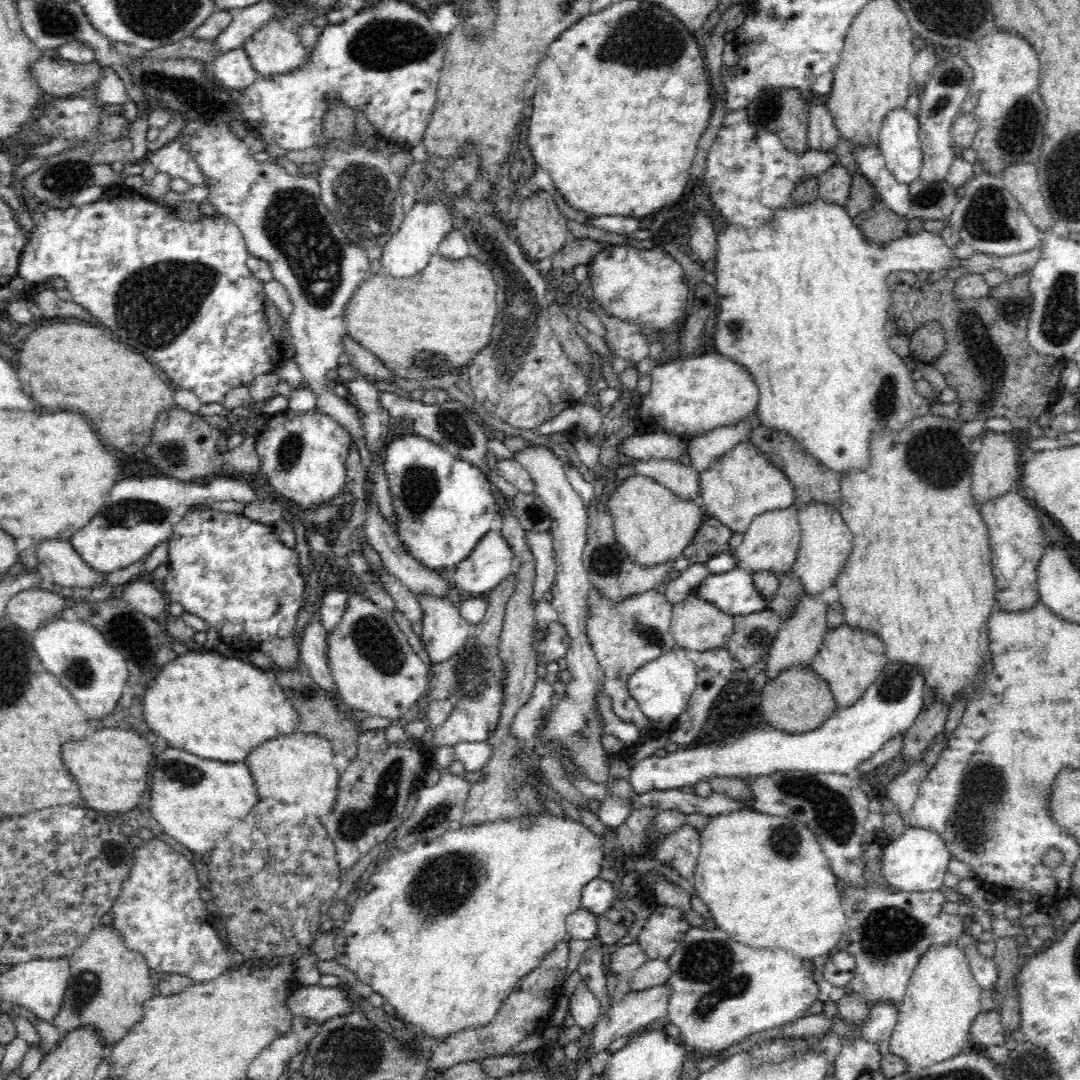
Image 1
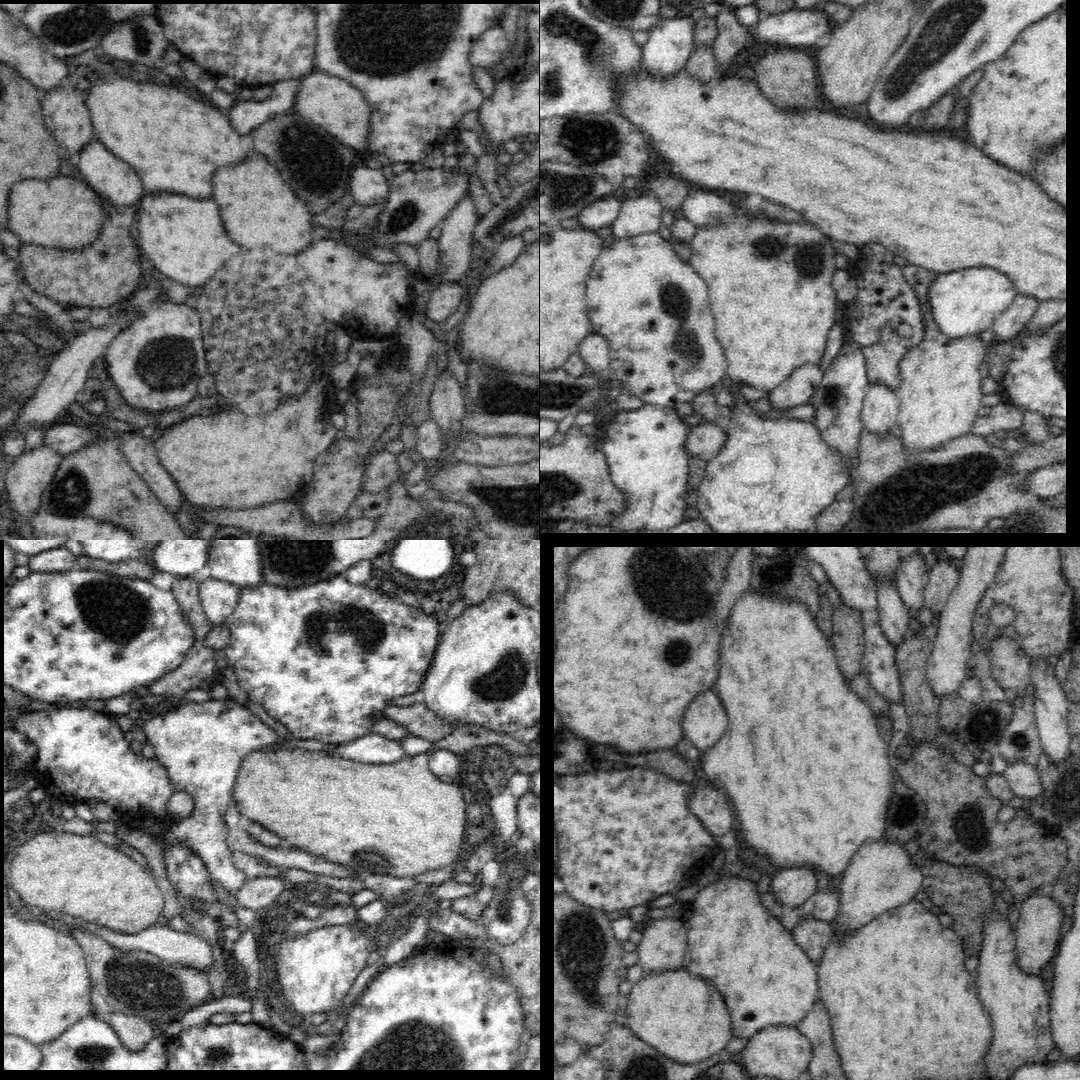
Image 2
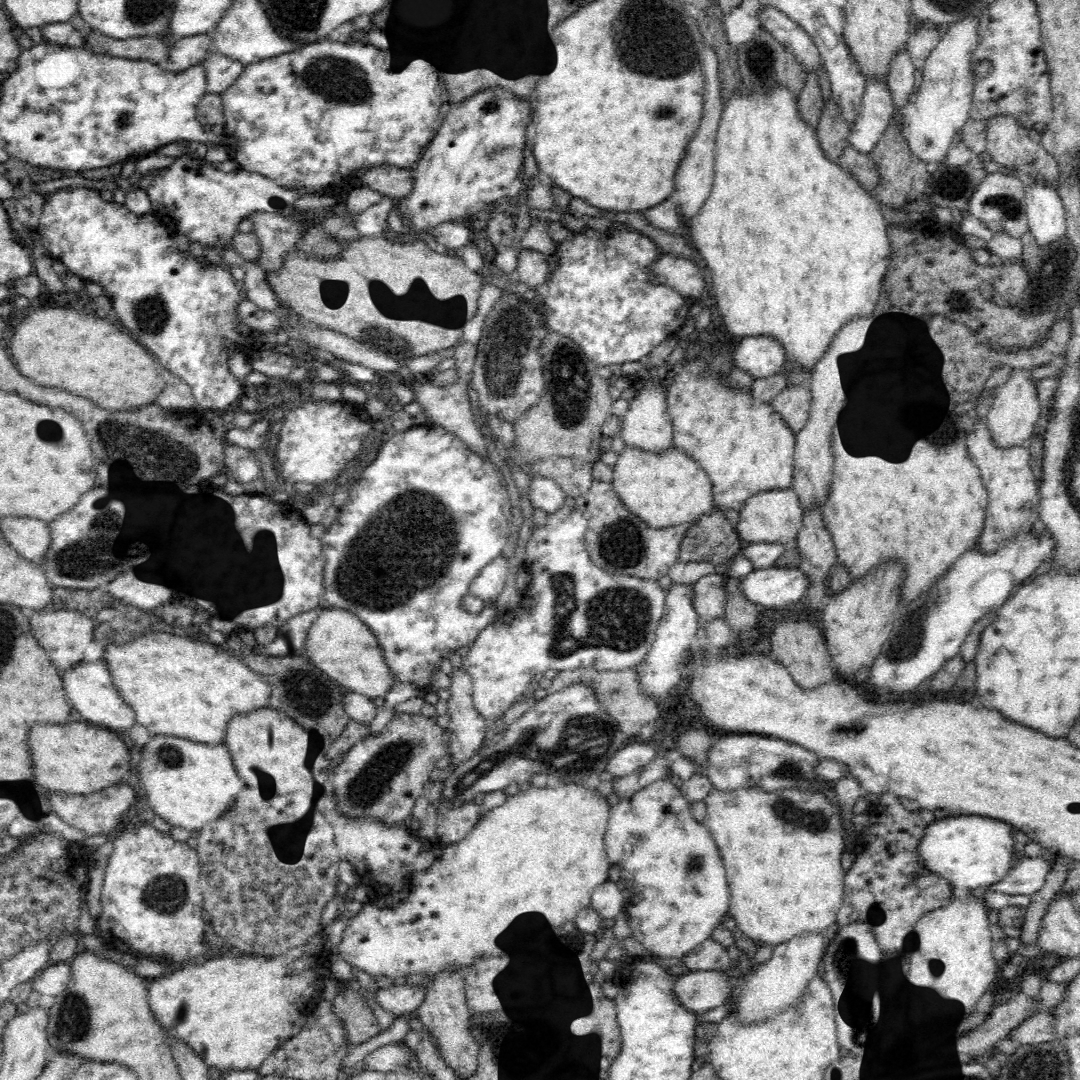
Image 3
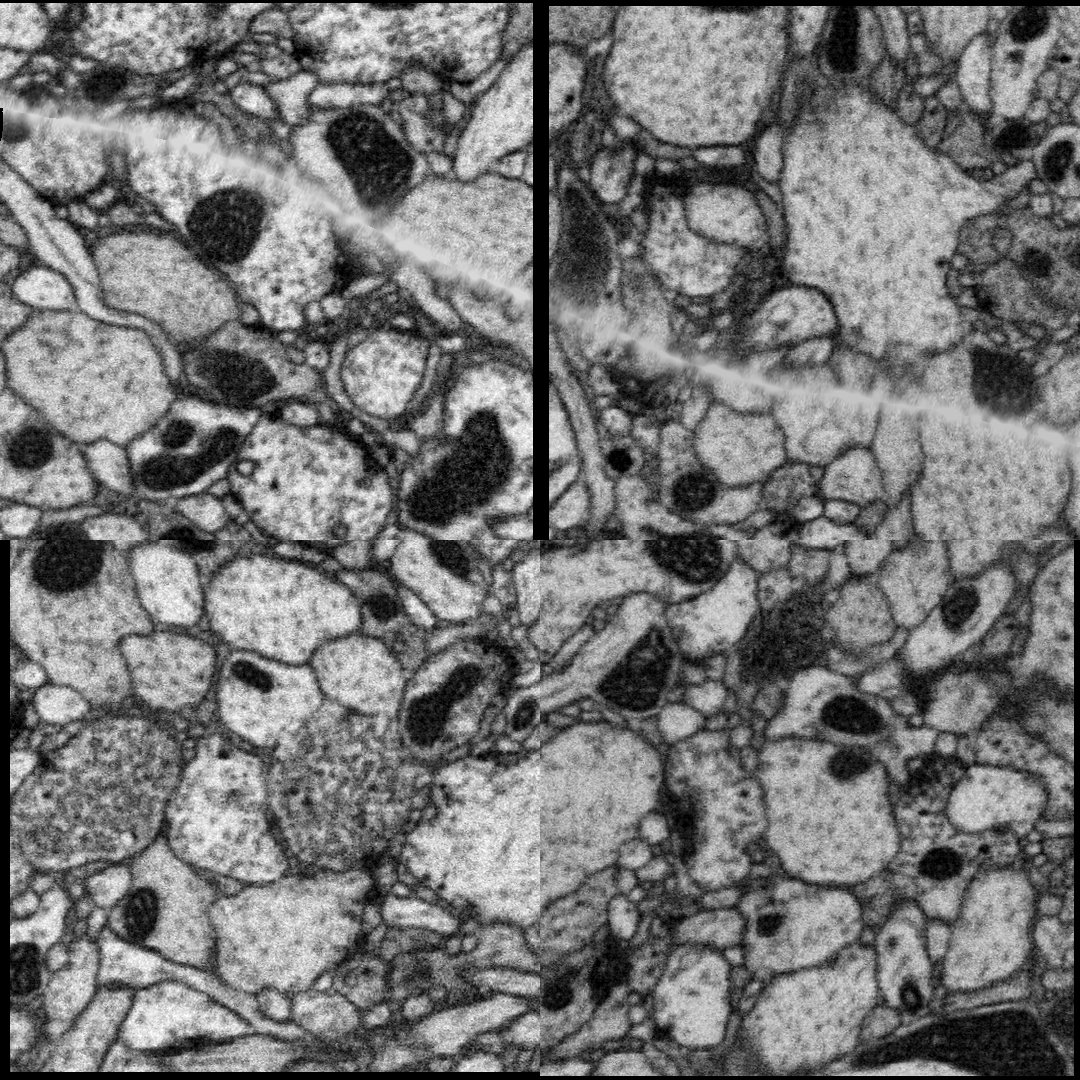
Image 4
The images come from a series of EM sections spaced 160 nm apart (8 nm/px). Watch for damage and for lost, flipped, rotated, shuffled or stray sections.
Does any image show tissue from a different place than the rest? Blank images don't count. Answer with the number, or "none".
none

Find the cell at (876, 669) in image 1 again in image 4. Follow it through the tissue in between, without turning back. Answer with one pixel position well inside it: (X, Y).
(914, 580)

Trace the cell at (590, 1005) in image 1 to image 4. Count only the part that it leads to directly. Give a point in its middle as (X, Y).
(623, 916)

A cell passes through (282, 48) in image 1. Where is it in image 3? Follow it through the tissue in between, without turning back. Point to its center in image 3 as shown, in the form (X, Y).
(244, 33)

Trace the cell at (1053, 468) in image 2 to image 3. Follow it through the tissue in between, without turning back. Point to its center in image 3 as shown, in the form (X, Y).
(1039, 1028)

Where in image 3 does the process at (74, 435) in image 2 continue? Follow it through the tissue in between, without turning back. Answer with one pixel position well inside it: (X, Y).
(53, 980)

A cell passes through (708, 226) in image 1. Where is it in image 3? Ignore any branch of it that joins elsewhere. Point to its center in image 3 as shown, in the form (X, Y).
(694, 183)

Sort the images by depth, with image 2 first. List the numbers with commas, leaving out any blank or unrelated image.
2, 3, 4, 1

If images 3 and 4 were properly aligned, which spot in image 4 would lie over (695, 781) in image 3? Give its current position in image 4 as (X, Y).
(751, 714)

